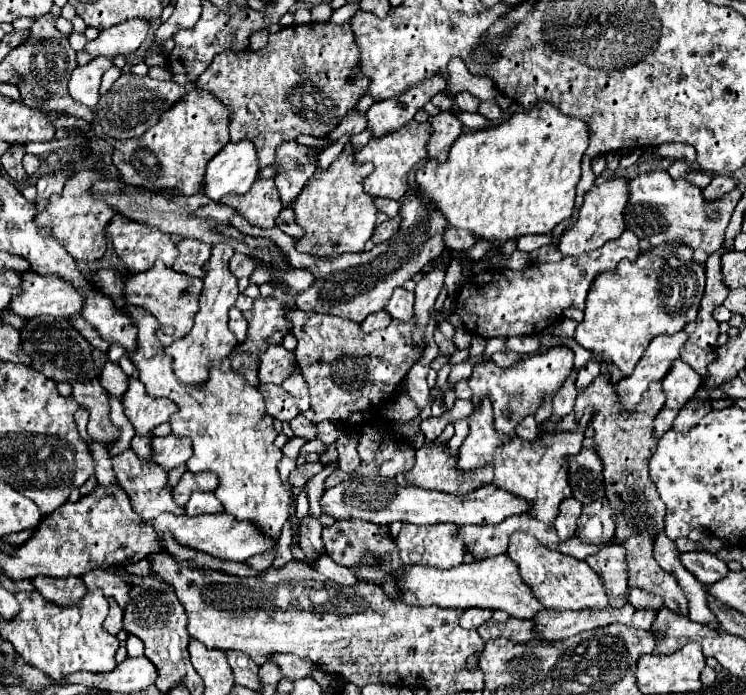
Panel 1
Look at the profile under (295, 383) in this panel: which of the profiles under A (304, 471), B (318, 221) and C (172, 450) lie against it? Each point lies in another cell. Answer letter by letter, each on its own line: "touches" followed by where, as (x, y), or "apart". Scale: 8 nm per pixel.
A: apart
B: apart
C: apart

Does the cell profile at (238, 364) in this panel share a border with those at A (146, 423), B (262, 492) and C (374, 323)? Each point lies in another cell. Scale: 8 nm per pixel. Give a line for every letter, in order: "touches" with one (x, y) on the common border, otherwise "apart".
A: apart
B: touches (240, 374)
C: apart

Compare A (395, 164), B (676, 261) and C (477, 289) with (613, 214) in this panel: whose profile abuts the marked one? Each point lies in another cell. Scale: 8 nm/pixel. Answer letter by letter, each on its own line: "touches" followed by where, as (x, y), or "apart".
A: apart
B: apart
C: touches (596, 248)

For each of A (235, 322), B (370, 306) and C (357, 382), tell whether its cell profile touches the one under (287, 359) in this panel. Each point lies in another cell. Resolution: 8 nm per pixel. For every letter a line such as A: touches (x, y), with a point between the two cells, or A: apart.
A: apart
B: apart
C: touches (296, 359)

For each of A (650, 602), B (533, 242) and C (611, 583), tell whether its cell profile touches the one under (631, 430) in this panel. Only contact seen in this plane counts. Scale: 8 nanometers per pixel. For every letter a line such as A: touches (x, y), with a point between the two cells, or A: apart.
A: touches (650, 592)
B: apart
C: touches (625, 563)

